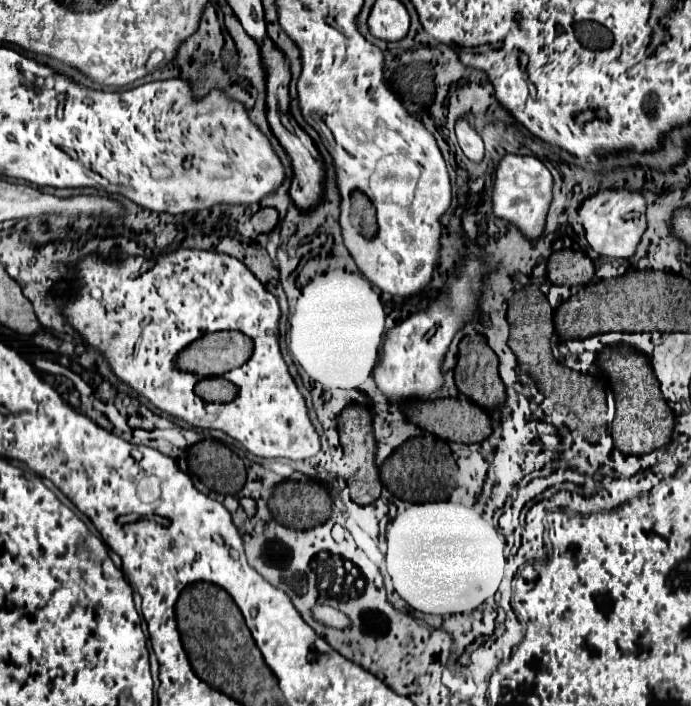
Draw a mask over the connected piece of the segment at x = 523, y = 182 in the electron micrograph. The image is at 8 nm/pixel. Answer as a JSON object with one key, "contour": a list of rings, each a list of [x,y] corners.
{"contour":[[[505,154],[495,170],[493,214],[515,226],[525,238],[537,240],[545,232],[547,212],[553,200],[553,176],[535,156]]]}

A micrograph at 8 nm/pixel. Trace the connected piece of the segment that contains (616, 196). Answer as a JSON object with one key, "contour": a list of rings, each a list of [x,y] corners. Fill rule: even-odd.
{"contour":[[[599,190],[595,196],[591,196],[589,200],[583,202],[583,206],[579,208],[579,218],[587,230],[589,246],[597,254],[611,256],[611,258],[631,258],[643,232],[647,230],[645,198],[639,192]]]}

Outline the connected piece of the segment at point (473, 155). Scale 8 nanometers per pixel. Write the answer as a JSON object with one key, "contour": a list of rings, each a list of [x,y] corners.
{"contour":[[[459,120],[459,122],[457,122],[455,132],[457,132],[457,142],[459,142],[463,154],[465,154],[471,162],[481,162],[481,160],[483,160],[483,154],[485,154],[481,136],[479,136],[465,120]]]}

